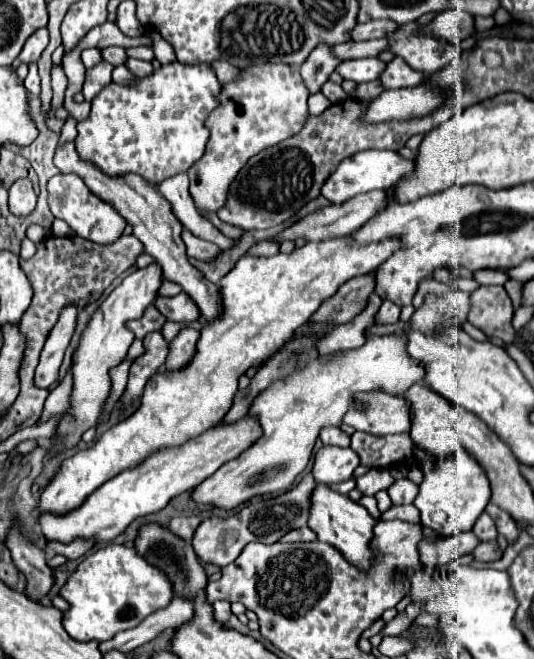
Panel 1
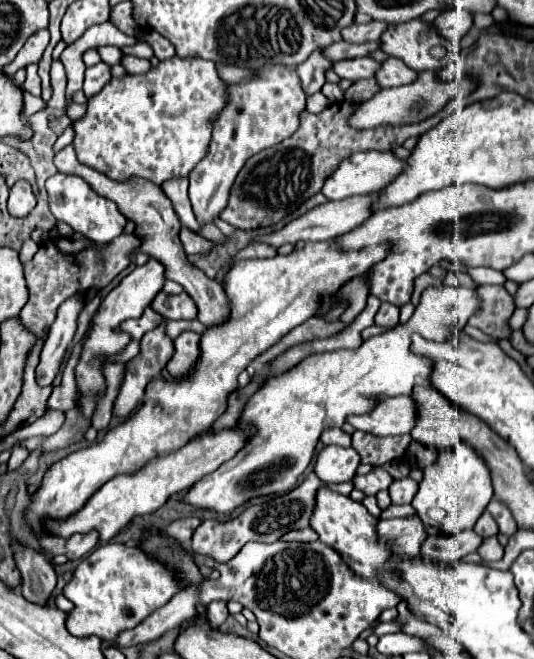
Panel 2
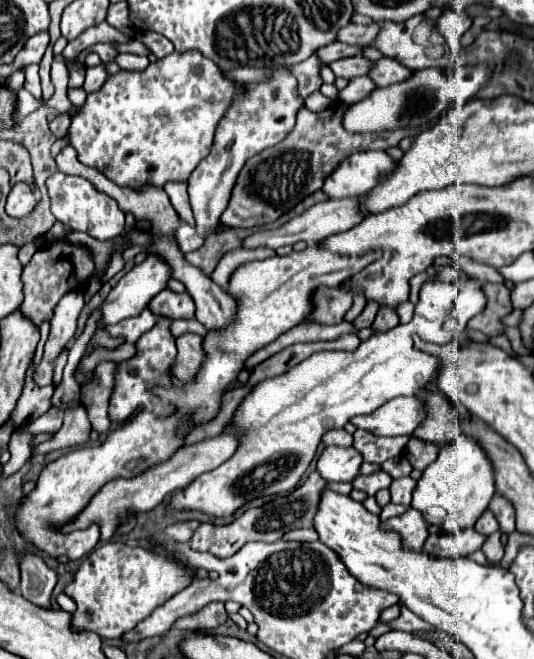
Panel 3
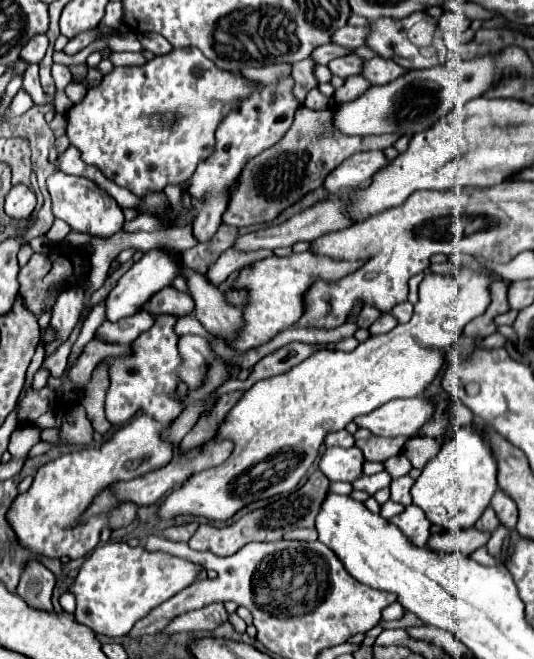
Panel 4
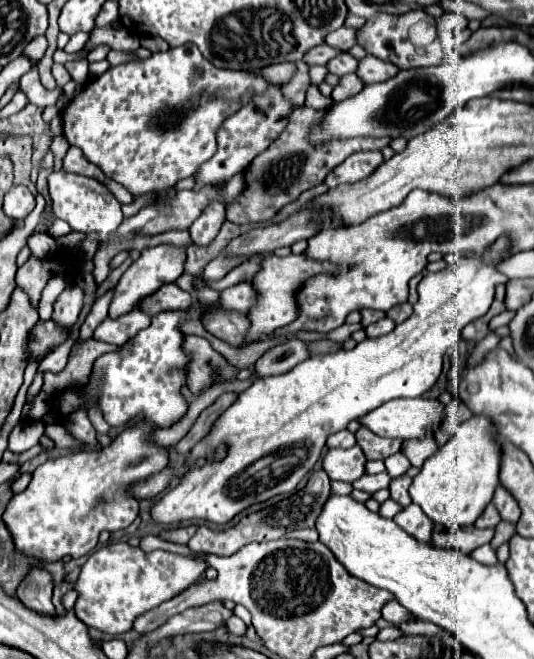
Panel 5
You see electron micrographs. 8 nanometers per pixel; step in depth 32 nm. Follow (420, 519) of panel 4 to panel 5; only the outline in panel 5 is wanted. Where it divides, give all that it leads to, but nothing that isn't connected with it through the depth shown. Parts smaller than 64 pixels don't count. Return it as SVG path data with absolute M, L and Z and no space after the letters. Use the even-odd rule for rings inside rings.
M416 504L406 506L406 508L404 508L400 514L396 514L392 520L394 520L400 528L404 528L404 532L408 532L410 536L416 536L416 540L420 540L420 542L428 542L428 540L430 540L434 522L432 522Z

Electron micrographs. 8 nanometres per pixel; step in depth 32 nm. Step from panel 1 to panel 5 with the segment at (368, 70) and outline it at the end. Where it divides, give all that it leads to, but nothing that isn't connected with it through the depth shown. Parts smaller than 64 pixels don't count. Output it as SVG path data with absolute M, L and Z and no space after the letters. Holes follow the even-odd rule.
M344 52L344 54L336 56L334 60L330 60L326 66L328 66L328 70L330 70L332 74L336 74L336 76L346 76L346 74L354 74L354 72L356 72L356 64L358 64L358 60L356 60L352 54Z

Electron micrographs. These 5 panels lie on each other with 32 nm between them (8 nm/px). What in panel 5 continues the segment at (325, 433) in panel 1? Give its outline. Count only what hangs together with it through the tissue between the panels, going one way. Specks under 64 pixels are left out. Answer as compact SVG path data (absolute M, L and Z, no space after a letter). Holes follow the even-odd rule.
M340 430L340 432L332 434L332 436L328 436L328 440L326 440L328 448L352 448L354 444L356 444L356 438L348 430Z

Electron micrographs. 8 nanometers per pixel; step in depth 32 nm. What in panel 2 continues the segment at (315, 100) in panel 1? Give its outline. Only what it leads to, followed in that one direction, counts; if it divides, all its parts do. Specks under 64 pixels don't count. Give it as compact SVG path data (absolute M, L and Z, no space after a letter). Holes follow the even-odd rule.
M316 92L312 96L308 96L308 112L314 112L314 114L320 114L324 108L330 106L330 100L322 94L322 92Z

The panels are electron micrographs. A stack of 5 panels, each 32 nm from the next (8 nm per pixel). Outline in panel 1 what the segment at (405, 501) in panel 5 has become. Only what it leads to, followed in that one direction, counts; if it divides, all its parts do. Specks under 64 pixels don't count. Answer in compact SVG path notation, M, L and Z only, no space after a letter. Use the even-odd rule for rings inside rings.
M400 478L388 488L388 496L392 504L412 504L416 494L418 494L418 486L408 478Z

